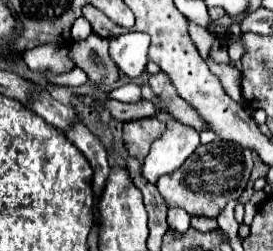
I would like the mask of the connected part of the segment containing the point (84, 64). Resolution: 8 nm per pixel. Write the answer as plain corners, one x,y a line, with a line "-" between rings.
90,35
70,47
70,59
96,85
112,85
118,79
118,69
110,63
108,39

